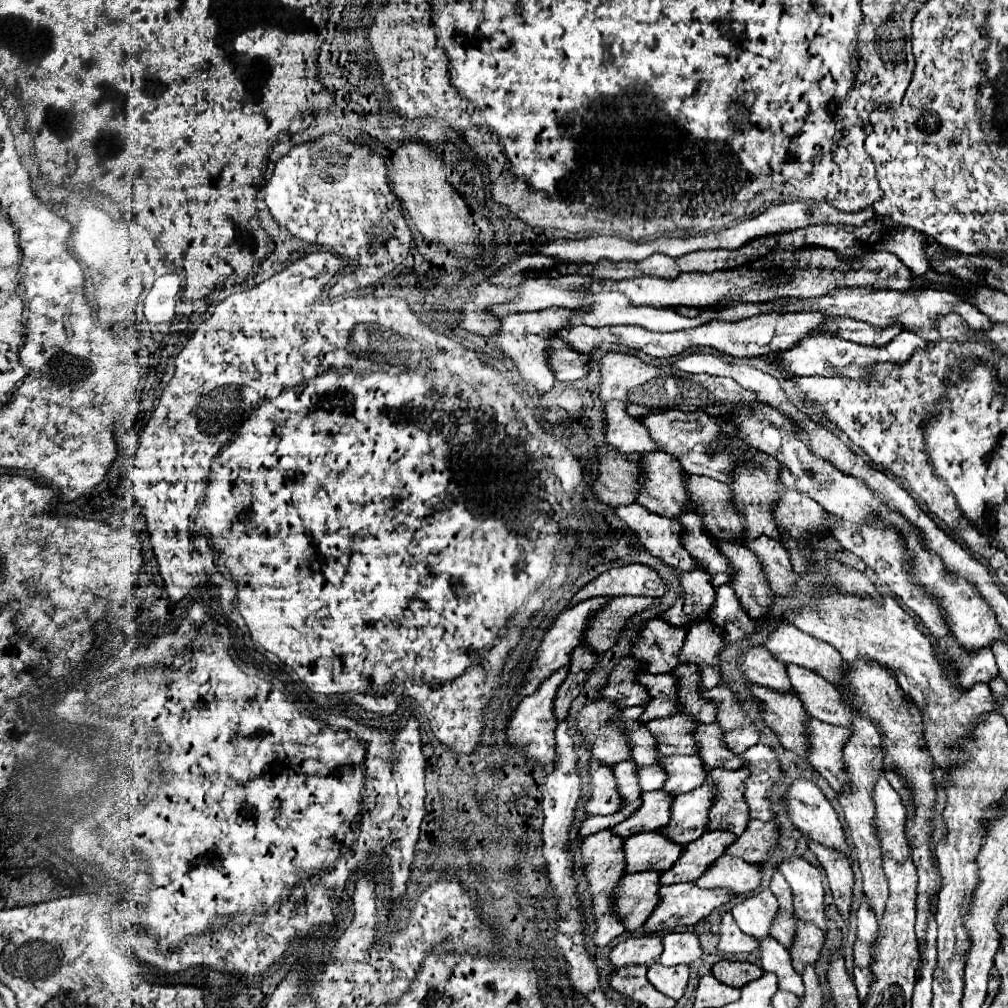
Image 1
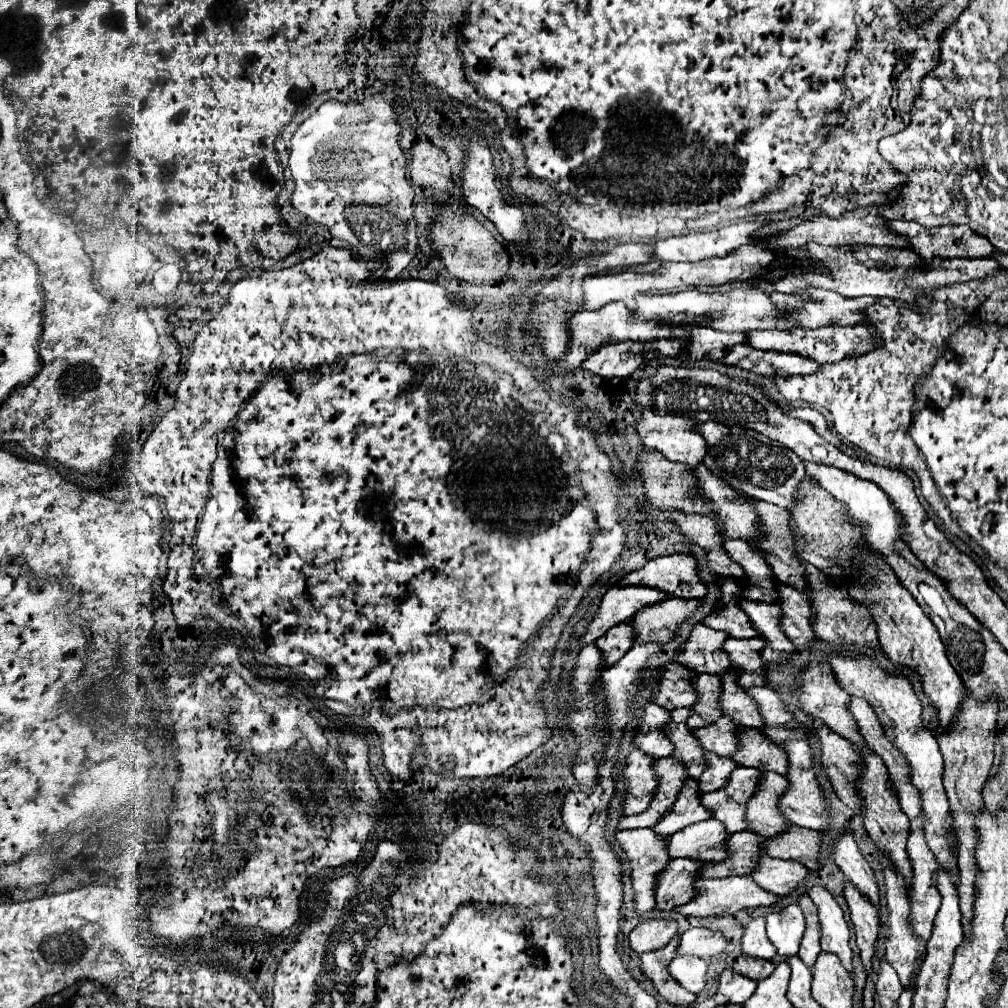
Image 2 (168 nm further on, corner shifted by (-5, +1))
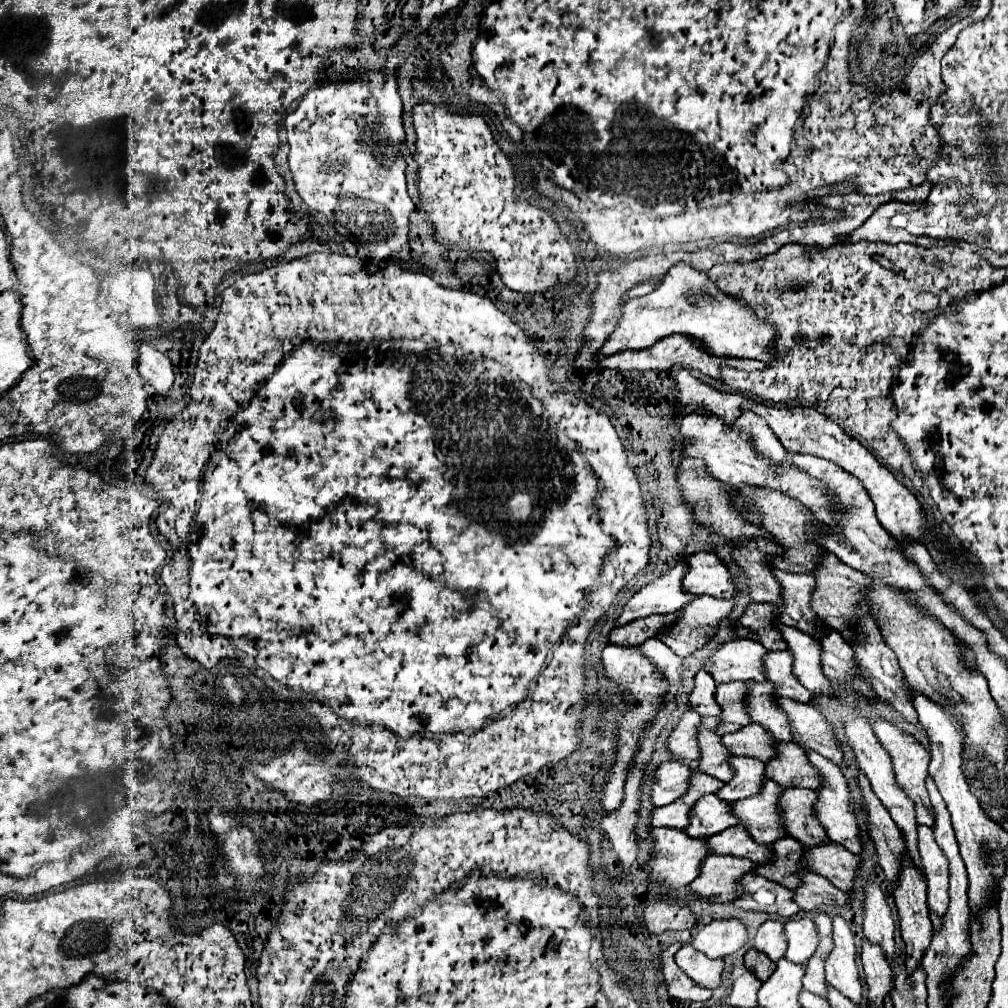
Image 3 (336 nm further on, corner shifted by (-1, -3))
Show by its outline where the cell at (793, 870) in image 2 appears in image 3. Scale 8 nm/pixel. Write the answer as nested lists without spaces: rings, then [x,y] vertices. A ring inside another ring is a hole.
[[[800,872],[802,884],[794,890],[794,902],[800,906],[800,910],[816,910],[824,904],[846,904],[848,896],[846,892],[834,888],[824,880],[824,876],[814,874],[814,872]]]

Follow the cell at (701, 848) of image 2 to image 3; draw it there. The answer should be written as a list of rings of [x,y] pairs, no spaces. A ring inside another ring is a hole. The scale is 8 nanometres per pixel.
[[[742,826],[726,828],[714,836],[704,838],[704,842],[712,854],[730,854],[730,856],[738,856],[738,858],[748,858],[756,864],[760,864],[762,860],[768,860],[768,856],[772,856],[768,852],[768,846],[756,844]]]

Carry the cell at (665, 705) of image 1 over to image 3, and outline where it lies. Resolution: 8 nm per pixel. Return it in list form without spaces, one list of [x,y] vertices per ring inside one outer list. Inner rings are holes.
[[[730,682],[716,686],[716,702],[722,710],[720,714],[720,734],[736,732],[738,728],[750,724],[744,716],[744,682]]]

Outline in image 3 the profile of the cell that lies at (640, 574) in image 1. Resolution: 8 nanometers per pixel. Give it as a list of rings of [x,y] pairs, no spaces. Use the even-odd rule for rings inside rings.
[[[698,552],[684,560],[686,574],[682,578],[682,590],[688,594],[708,594],[714,598],[732,598],[734,584],[726,566],[718,560],[716,554]]]

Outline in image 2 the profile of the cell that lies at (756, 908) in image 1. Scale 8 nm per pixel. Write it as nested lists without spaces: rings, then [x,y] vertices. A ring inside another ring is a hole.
[[[790,904],[780,912],[772,912],[766,916],[768,922],[768,938],[778,948],[780,956],[786,956],[784,960],[798,954],[800,940],[804,936],[806,920],[798,904]]]

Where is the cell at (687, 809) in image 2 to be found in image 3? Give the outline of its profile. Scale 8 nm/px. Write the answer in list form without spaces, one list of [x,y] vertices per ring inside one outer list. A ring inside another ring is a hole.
[[[704,794],[694,804],[690,824],[684,832],[692,838],[704,838],[734,824],[738,824],[738,820],[730,814],[730,804],[720,800],[716,794]]]

